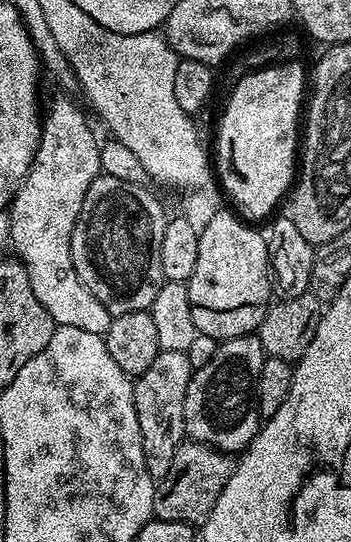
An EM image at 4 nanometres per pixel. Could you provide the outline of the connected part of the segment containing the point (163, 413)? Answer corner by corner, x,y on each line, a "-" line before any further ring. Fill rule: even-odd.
161,350
155,361
151,361
151,366
142,375
136,376
133,385
135,413
139,417
139,433
143,441
147,473
151,473
155,481
161,480
167,469
171,469
175,449
179,449
179,445
186,442
183,401
187,397
187,385
194,370
186,352
171,353

